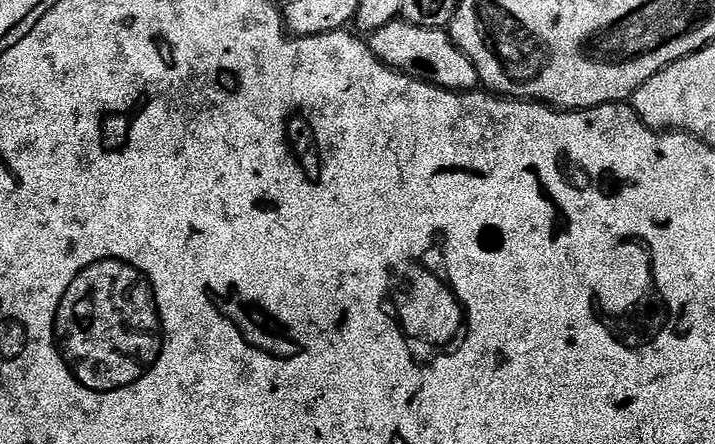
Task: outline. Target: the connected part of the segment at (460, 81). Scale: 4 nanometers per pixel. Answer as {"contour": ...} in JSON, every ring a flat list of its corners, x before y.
{"contour":[[397,18,382,26,382,30,371,33,366,43,384,64,389,64,395,72,413,76,415,80,425,80,427,84,437,84,439,88,449,88,452,92,471,92,480,84,474,62,466,58,445,29,414,26,403,18]]}

